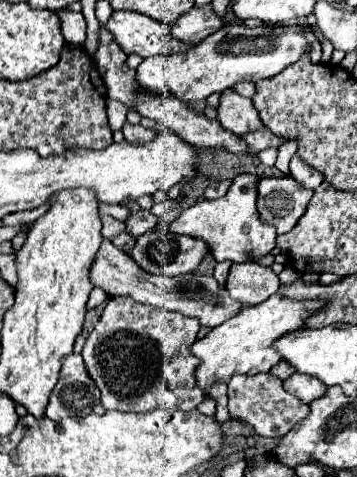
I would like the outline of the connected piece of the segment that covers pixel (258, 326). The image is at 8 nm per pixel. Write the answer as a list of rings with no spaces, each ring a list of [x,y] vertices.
[[[276,292],[258,306],[244,306],[234,318],[226,320],[218,328],[210,330],[202,340],[196,340],[192,344],[192,354],[200,358],[200,366],[196,370],[198,388],[208,394],[212,384],[226,384],[234,374],[254,376],[258,372],[270,372],[270,368],[282,360],[282,356],[272,348],[272,344],[284,334],[304,330],[306,320],[320,312],[326,304],[326,300],[294,300]]]

